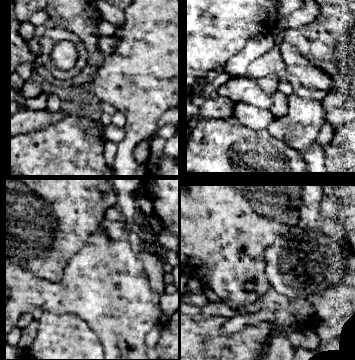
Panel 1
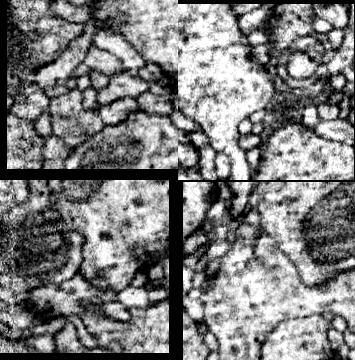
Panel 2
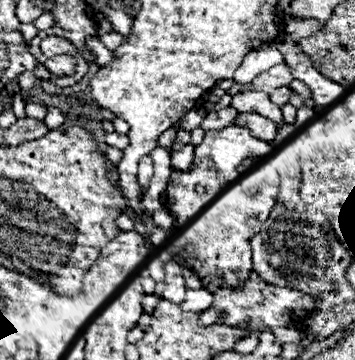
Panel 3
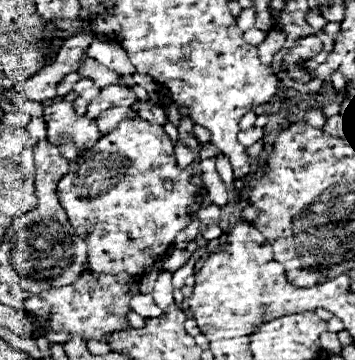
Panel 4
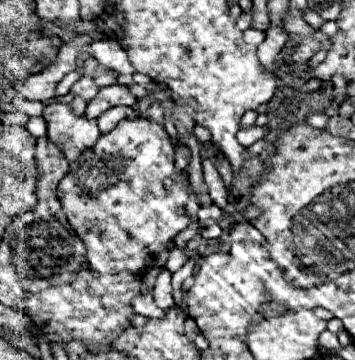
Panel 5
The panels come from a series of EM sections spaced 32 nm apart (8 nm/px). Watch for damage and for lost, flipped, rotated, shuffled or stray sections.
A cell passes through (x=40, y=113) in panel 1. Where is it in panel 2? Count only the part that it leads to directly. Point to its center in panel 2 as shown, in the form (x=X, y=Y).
(x=341, y=130)

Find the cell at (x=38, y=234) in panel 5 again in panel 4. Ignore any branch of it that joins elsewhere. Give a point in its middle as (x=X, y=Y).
(x=39, y=252)

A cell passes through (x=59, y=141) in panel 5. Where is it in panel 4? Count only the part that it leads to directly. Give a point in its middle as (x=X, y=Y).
(x=73, y=136)

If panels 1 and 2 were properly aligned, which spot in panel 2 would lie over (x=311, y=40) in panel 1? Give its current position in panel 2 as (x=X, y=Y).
(x=58, y=36)

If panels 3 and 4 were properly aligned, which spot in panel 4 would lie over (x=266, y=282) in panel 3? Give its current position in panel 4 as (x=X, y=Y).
(x=76, y=285)

